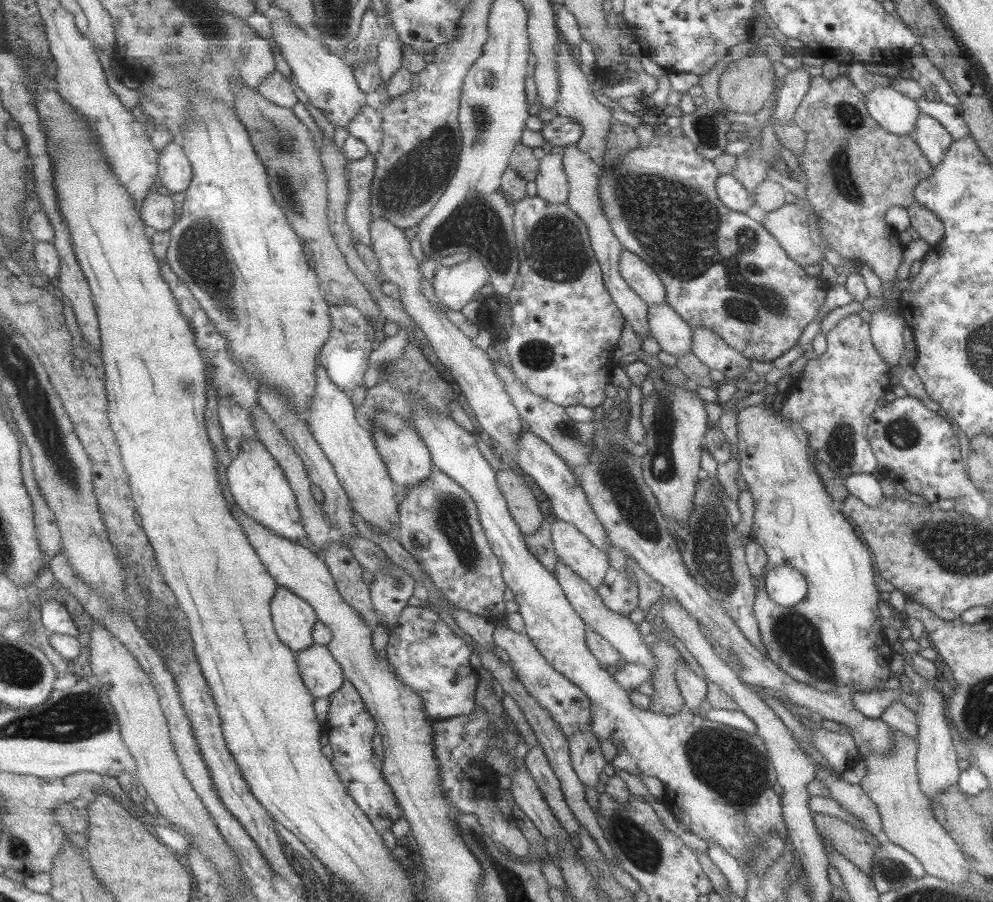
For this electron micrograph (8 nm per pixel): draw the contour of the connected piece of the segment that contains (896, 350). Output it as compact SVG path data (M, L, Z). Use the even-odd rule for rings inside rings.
M880 309L872 313L869 322L874 347L880 351L884 363L888 363L888 368L895 368L905 353L902 332L907 328L906 320L900 313L888 313Z

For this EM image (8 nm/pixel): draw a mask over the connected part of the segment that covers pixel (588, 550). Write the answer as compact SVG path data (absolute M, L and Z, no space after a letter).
M558 518L553 524L553 538L559 558L571 570L594 589L604 584L612 567L607 554L596 548L590 537L574 524Z

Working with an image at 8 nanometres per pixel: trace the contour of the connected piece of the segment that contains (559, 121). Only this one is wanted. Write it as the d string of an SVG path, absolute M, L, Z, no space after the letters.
M558 115L542 130L542 134L552 149L561 149L578 144L584 136L584 128L578 120Z

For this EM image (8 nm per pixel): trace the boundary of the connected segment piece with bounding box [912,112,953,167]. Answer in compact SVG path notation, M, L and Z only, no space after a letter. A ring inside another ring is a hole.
M920 112L912 132L917 145L931 166L937 166L952 143L952 135L932 116Z

